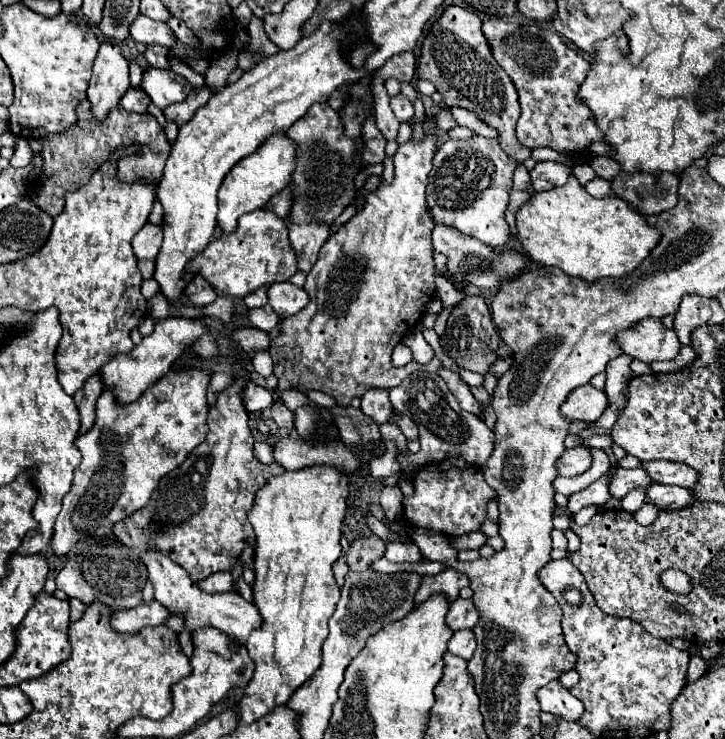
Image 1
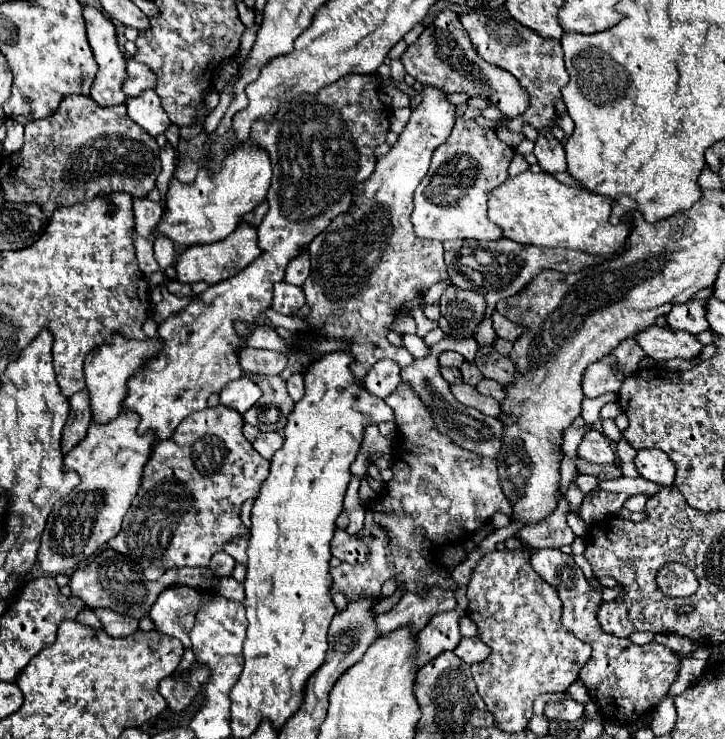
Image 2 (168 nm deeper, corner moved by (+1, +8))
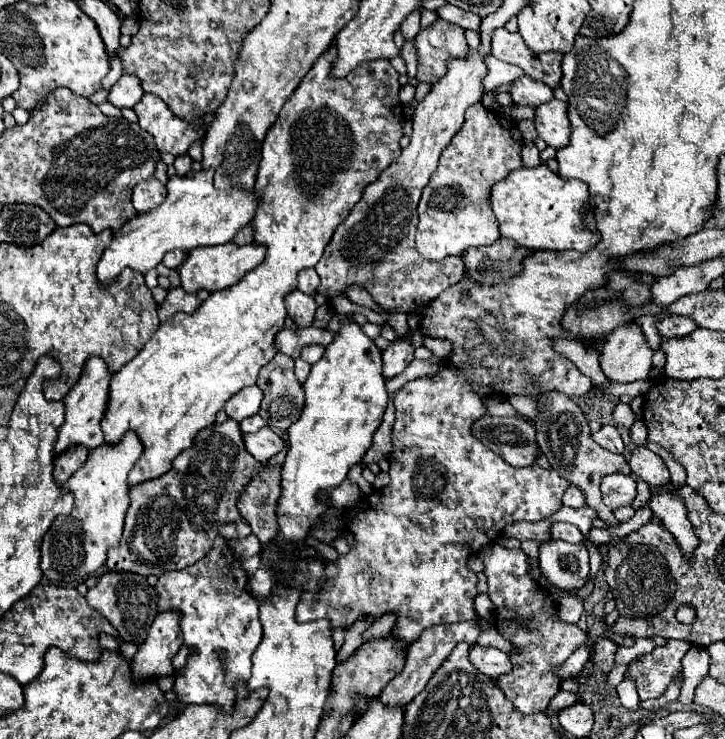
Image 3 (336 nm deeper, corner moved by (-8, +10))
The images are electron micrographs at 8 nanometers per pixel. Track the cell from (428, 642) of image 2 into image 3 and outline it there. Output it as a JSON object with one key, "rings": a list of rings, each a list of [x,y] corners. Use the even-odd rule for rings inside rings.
{"rings":[[[458,622],[458,624],[440,624],[438,628],[428,628],[426,632],[422,632],[422,640],[418,640],[418,644],[414,644],[414,648],[410,648],[410,656],[406,658],[406,666],[404,670],[394,676],[386,688],[382,688],[378,702],[382,702],[388,708],[396,708],[396,706],[406,706],[418,692],[422,692],[422,688],[426,686],[426,682],[432,678],[432,674],[438,670],[438,666],[442,664],[442,660],[452,652],[452,648],[458,642],[468,642],[474,644],[480,636],[480,624],[478,622]]]}

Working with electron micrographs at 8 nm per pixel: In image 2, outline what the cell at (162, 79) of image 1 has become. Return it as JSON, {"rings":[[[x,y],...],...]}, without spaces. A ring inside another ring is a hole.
{"rings":[[[137,60],[127,62],[127,78],[123,92],[125,96],[139,96],[143,90],[157,86],[157,76],[149,66],[143,66]]]}

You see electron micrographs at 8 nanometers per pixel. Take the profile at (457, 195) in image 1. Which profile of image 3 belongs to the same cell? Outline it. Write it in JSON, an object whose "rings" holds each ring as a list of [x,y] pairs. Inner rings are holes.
{"rings":[[[482,102],[470,106],[466,110],[466,122],[464,126],[454,134],[452,142],[444,148],[440,154],[440,162],[436,172],[430,176],[428,186],[422,192],[420,204],[418,204],[418,230],[416,230],[416,250],[426,260],[444,260],[446,256],[462,256],[470,246],[486,246],[500,238],[498,232],[498,220],[488,204],[488,190],[494,182],[506,178],[508,172],[522,166],[520,158],[522,144],[514,140],[510,132],[510,124],[504,120],[498,120],[490,110],[482,106]]]}

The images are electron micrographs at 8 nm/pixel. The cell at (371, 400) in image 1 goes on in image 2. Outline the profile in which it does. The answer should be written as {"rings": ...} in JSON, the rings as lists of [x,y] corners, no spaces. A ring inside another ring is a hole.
{"rings":[[[381,360],[381,362],[377,362],[377,364],[369,370],[369,374],[365,376],[363,388],[365,388],[369,394],[385,400],[389,394],[393,394],[393,390],[395,390],[397,384],[401,382],[399,372],[401,372],[401,370],[399,370],[399,366],[397,366],[393,360]]]}

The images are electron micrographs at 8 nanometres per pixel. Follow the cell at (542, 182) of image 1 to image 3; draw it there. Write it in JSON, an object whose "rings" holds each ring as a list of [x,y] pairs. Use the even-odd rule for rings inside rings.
{"rings":[[[552,98],[550,102],[544,102],[536,108],[536,130],[538,136],[556,150],[568,144],[570,138],[570,124],[568,124],[568,104]]]}

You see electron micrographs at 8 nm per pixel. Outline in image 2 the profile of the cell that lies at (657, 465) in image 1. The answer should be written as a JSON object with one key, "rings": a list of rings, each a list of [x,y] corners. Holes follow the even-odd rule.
{"rings":[[[641,450],[635,456],[635,466],[639,474],[651,482],[657,482],[661,486],[673,484],[675,478],[675,464],[663,450]]]}

